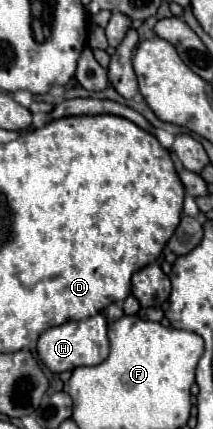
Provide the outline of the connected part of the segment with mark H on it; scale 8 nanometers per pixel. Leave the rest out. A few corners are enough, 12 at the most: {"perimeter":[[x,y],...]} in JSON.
{"perimeter":[[102,314],[38,338],[52,372],[96,366],[110,354]]}

